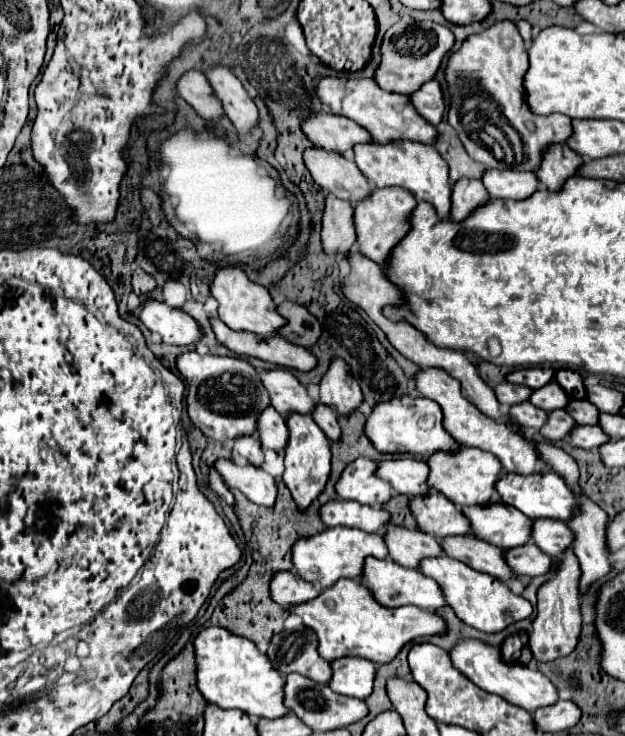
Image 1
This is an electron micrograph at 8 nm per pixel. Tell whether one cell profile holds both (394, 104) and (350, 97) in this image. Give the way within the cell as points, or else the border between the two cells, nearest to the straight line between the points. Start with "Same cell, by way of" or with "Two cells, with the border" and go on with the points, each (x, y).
Same cell, by way of (372, 100)

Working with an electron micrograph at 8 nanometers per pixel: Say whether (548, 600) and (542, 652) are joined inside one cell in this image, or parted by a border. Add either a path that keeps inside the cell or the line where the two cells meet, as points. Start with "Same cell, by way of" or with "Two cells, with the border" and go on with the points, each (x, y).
Same cell, by way of (538, 631)

